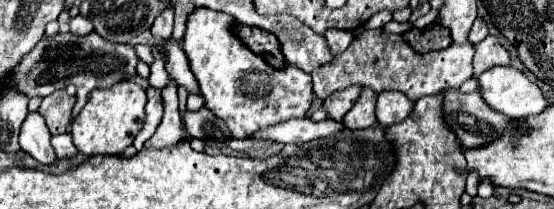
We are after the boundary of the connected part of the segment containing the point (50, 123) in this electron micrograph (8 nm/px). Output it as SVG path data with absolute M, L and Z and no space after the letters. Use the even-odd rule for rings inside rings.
M55 91L53 95L43 97L39 113L43 115L51 135L59 135L67 131L73 117L73 105L75 105L75 97L69 97L65 91Z

